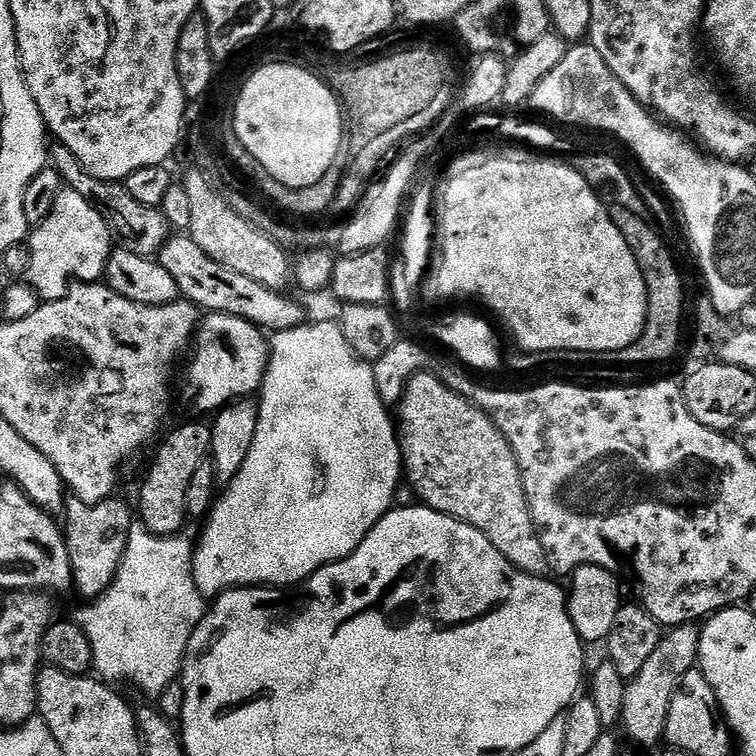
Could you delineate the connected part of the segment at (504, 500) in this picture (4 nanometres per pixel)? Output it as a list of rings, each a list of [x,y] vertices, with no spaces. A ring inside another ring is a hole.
[[[425,370],[419,372],[417,376],[412,377],[412,381],[408,383],[408,389],[405,390],[404,396],[400,399],[398,405],[398,435],[400,437],[400,455],[402,457],[402,472],[406,477],[407,483],[410,485],[413,493],[418,497],[421,505],[433,508],[436,512],[441,512],[447,516],[453,516],[455,520],[466,522],[470,526],[474,526],[482,534],[486,534],[486,538],[490,538],[490,542],[494,542],[494,546],[498,546],[498,550],[506,559],[511,562],[515,568],[522,570],[531,576],[548,576],[550,569],[548,567],[548,555],[542,546],[542,538],[540,531],[536,529],[534,518],[530,514],[530,506],[528,505],[528,495],[524,489],[524,479],[520,473],[520,467],[516,461],[514,450],[510,446],[510,442],[498,430],[498,426],[489,418],[478,406],[474,406],[466,397],[459,396],[454,390],[450,390],[450,386],[446,386],[444,381],[440,379],[435,371]]]

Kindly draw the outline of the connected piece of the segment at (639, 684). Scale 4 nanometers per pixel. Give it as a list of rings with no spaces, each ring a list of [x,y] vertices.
[[[680,624],[673,632],[665,631],[658,644],[658,648],[654,650],[654,654],[650,655],[642,670],[637,676],[629,679],[624,685],[624,715],[622,717],[622,725],[624,724],[624,732],[636,744],[641,744],[644,748],[652,748],[656,743],[664,740],[664,731],[666,730],[666,718],[670,715],[670,702],[674,702],[674,694],[678,690],[678,686],[682,682],[682,678],[686,678],[686,674],[690,669],[697,667],[700,659],[700,628],[692,624]]]

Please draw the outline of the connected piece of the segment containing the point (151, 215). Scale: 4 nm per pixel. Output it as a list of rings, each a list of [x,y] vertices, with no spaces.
[[[56,142],[51,145],[50,164],[56,168],[67,187],[78,190],[78,194],[82,194],[86,202],[96,207],[98,214],[102,214],[102,218],[112,229],[117,241],[123,242],[129,250],[139,256],[155,257],[162,251],[170,235],[170,225],[159,208],[142,206],[142,202],[137,202],[123,183],[94,178],[94,174],[90,174],[80,165],[78,158],[74,158],[74,154],[65,144]]]

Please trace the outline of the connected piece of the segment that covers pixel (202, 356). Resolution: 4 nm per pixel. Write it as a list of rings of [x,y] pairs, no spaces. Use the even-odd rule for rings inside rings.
[[[225,312],[207,313],[196,329],[194,343],[190,348],[192,361],[188,364],[188,385],[184,388],[184,396],[188,399],[189,406],[196,411],[193,413],[209,412],[209,414],[215,414],[227,404],[259,393],[264,382],[264,376],[268,372],[269,355],[269,337],[257,324],[251,324],[246,318],[238,318]]]

